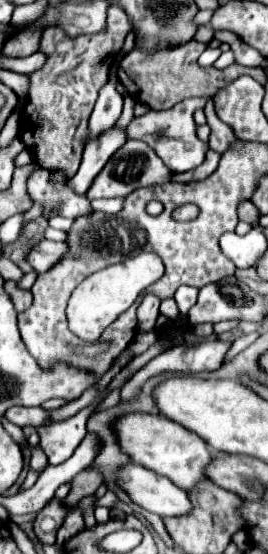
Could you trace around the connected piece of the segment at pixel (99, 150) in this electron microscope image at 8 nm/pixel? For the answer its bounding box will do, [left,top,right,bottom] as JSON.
[69,128,127,194]

